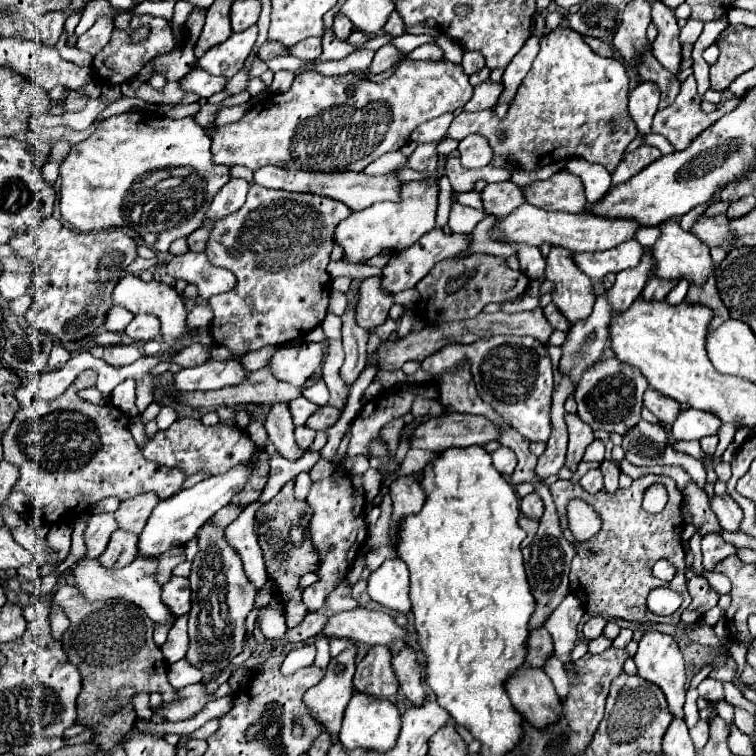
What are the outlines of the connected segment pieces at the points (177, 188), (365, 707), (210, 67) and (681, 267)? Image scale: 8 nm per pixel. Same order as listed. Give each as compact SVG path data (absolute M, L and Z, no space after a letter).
M126 112L102 120L96 132L80 144L74 144L70 154L60 166L60 212L80 232L94 232L106 228L130 228L138 234L148 248L168 252L176 238L188 238L202 226L216 192L228 182L228 166L212 160L212 140L204 128L196 124L194 116L180 120L148 116L142 112Z
M358 692L348 702L338 738L340 738L340 744L348 748L348 752L354 748L364 748L364 750L374 750L374 752L390 752L390 748L394 748L394 744L398 742L400 728L402 728L402 714L390 700L374 698L374 696Z
M256 24L246 28L244 32L234 32L228 40L210 48L198 60L198 64L210 74L232 78L242 68L242 64L248 58L256 38L258 38L258 26Z
M668 220L662 226L662 236L652 246L652 252L656 256L656 275L659 277L679 281L690 280L690 284L704 284L714 274L714 262L710 258L710 248L700 242L692 232L684 232L676 220Z

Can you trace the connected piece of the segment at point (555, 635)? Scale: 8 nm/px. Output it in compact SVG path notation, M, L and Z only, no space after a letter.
M568 594L562 604L546 618L546 630L550 632L552 640L554 640L554 652L556 656L562 660L562 664L570 670L570 650L574 648L576 642L576 628L578 622L584 616L584 608L582 602L574 596Z

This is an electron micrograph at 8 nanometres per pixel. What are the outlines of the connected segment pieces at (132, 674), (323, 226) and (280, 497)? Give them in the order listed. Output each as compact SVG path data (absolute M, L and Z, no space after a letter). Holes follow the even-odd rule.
M74 584L60 586L52 598L52 604L58 604L70 620L70 628L62 638L62 648L68 660L78 666L82 674L82 692L76 700L78 724L96 730L94 742L102 750L110 752L126 738L126 734L132 732L136 722L136 710L132 704L126 704L126 708L120 708L110 716L102 712L102 704L106 704L106 700L110 700L118 688L134 688L136 694L160 692L164 704L176 700L176 690L166 680L168 664L164 662L162 652L152 638L154 622L142 612L142 608L130 604L128 600L106 600L102 604L86 602ZM122 632L128 634L128 642Z
M258 184L250 186L246 204L214 224L206 246L206 256L210 258L210 262L228 268L236 276L236 286L230 292L212 296L208 300L214 312L214 320L210 324L214 344L224 346L238 356L244 356L246 352L258 350L268 344L278 346L292 342L310 332L312 328L320 326L326 316L332 290L332 278L326 272L326 266L330 262L330 252L334 246L334 228L350 214L352 212L350 208L346 208L346 204L338 204L338 200L330 200L326 196L278 192L270 188L258 188ZM228 248L240 250L242 258L230 258Z
M286 482L282 486L282 490L268 502L264 504L260 510L260 514L268 516L268 522L264 526L258 526L256 534L258 534L258 540L260 540L260 548L264 552L264 560L266 560L266 570L268 570L268 578L278 586L278 596L284 600L284 616L286 616L286 626L288 628L294 628L298 626L304 616L308 614L306 606L302 604L302 590L298 590L298 580L302 574L308 574L308 572L314 572L320 564L318 560L318 554L314 552L310 540L308 540L308 532L306 532L306 540L300 548L294 548L288 540L288 530L290 526L294 524L304 524L308 526L308 520L310 520L310 506L306 502L298 502L294 498L294 482Z

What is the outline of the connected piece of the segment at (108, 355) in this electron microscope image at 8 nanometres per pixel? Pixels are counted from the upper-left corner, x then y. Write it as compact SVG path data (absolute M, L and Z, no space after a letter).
M114 344L114 346L94 346L90 348L90 352L96 356L96 358L102 358L106 360L108 364L114 364L114 366L126 366L134 360L138 360L142 354L140 350L136 348L136 344Z

